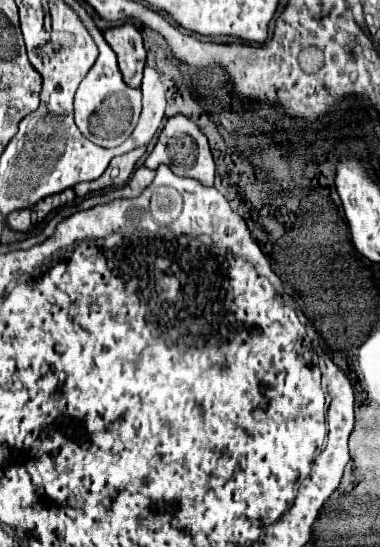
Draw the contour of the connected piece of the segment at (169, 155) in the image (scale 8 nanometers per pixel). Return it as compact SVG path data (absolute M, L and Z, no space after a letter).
M174 115L168 119L168 123L164 125L164 129L158 137L154 151L148 155L144 165L148 169L158 169L158 165L168 165L172 169L172 173L176 173L180 177L192 177L192 179L200 181L202 185L214 185L214 159L212 159L212 153L208 147L208 139L198 129L198 125L194 125L184 115Z

